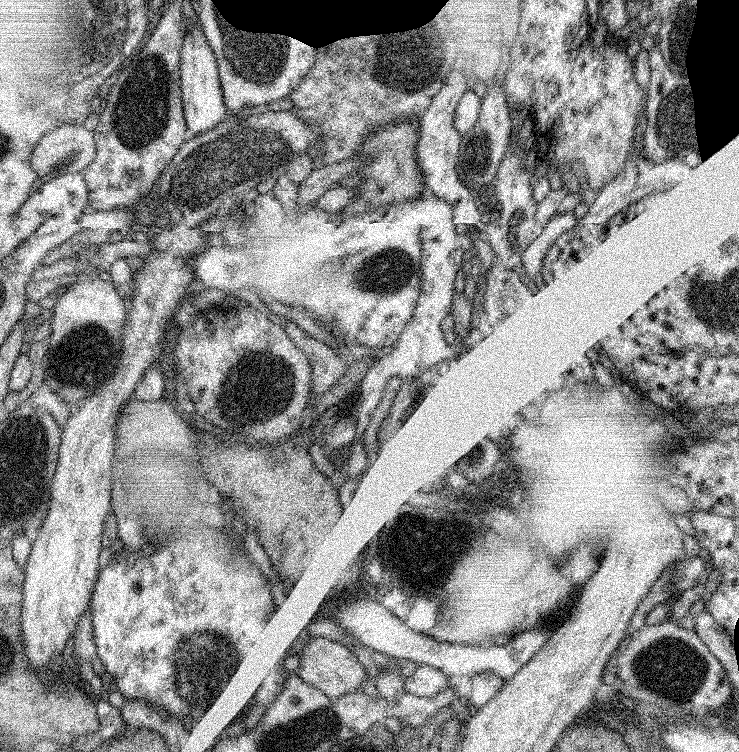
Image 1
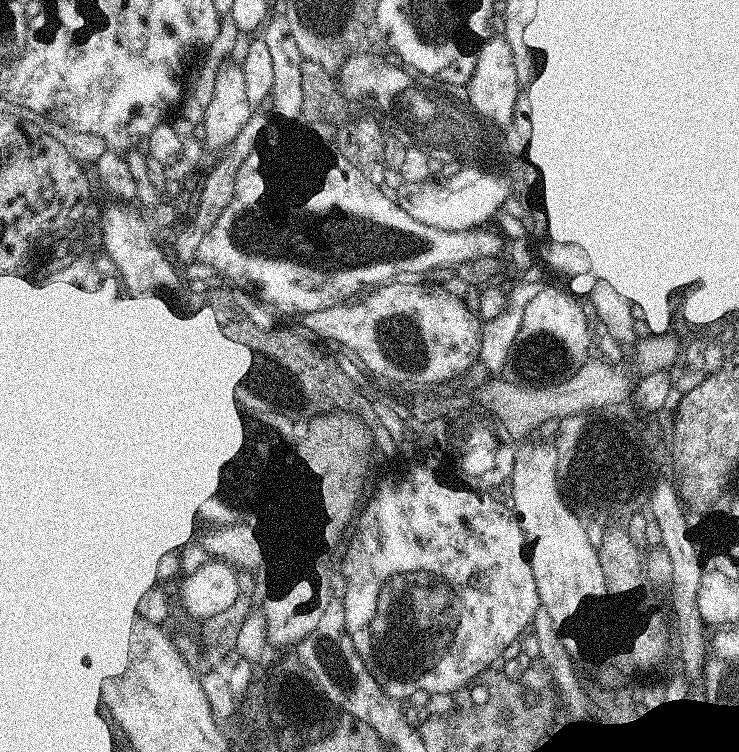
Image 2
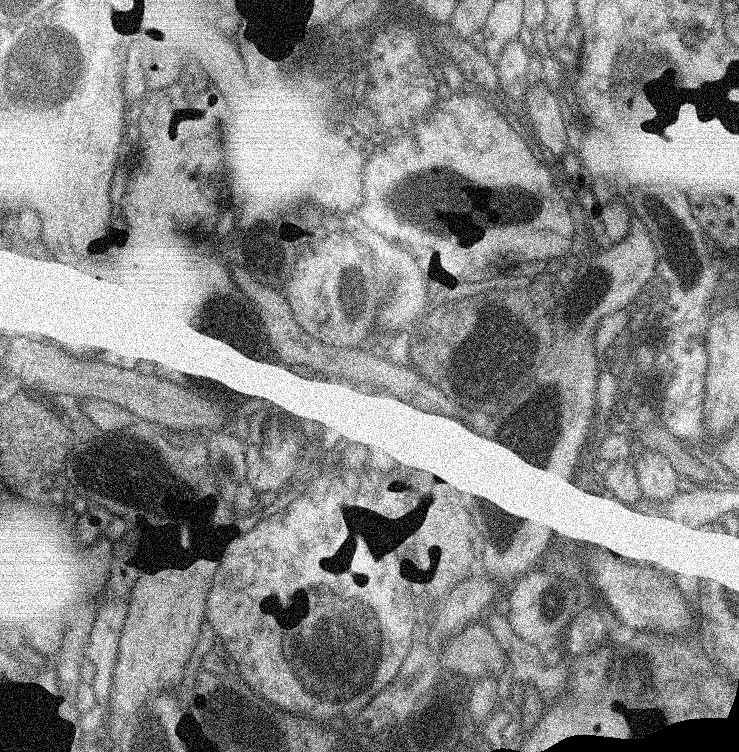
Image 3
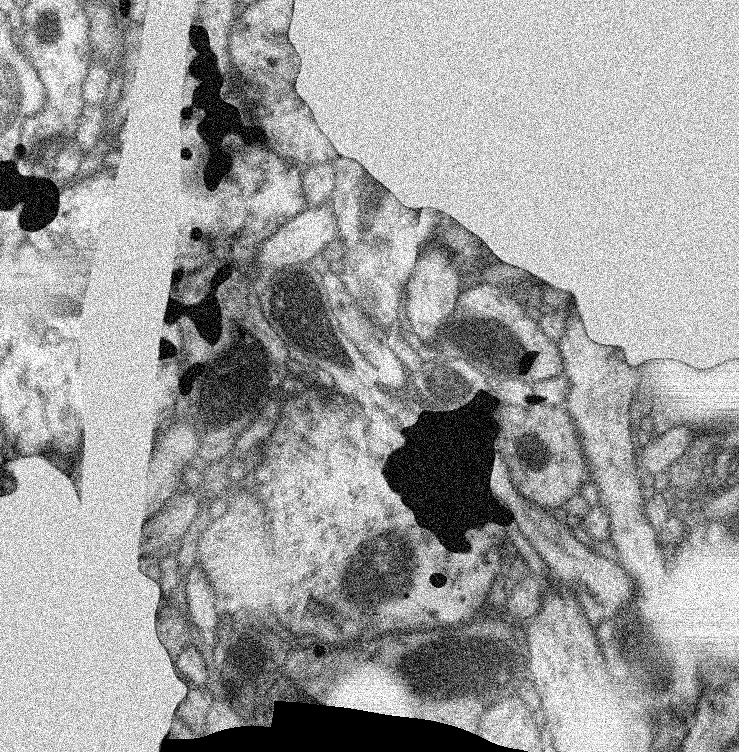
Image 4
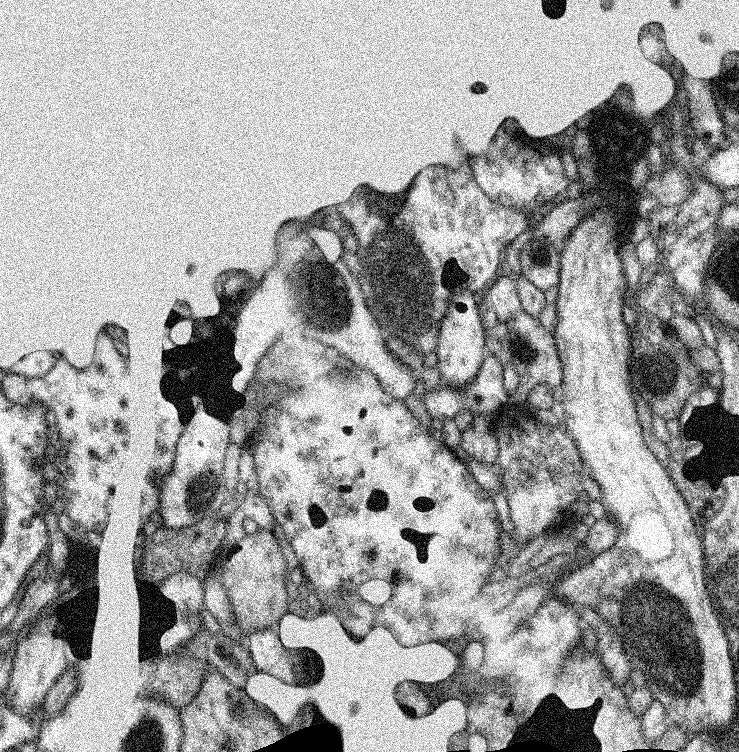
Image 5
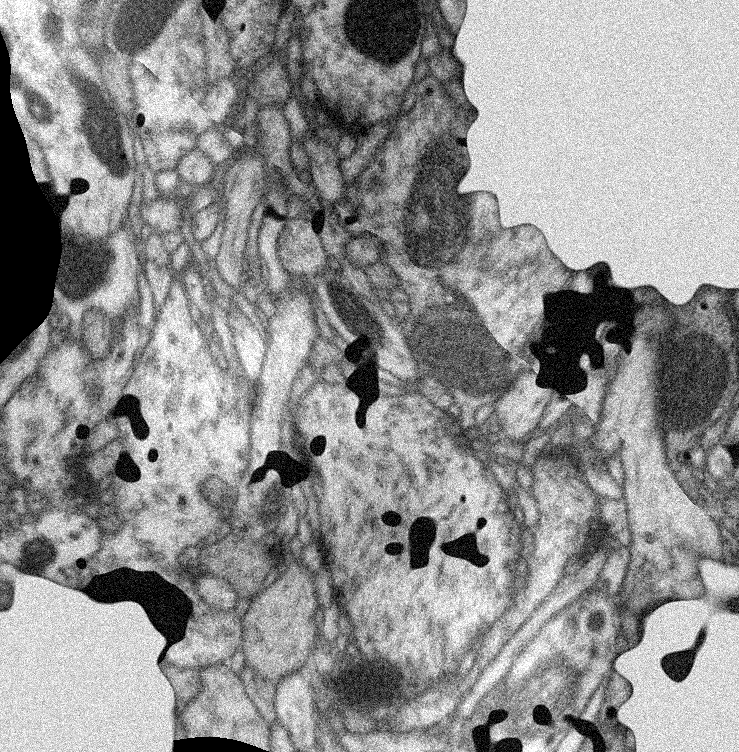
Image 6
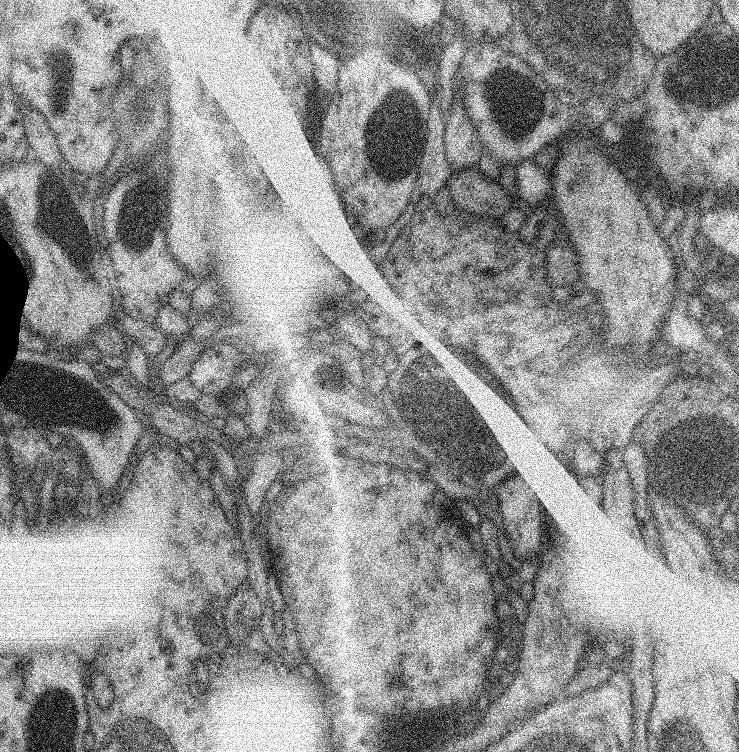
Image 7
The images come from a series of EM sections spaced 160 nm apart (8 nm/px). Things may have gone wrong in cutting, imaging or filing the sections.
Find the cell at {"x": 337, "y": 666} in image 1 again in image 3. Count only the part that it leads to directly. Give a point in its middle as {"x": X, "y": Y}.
{"x": 474, "y": 652}

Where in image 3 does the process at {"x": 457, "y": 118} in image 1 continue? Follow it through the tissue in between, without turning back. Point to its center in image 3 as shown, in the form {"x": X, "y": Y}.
{"x": 512, "y": 69}

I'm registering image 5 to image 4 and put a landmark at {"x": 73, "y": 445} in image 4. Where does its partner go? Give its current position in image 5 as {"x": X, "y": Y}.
{"x": 168, "y": 455}

